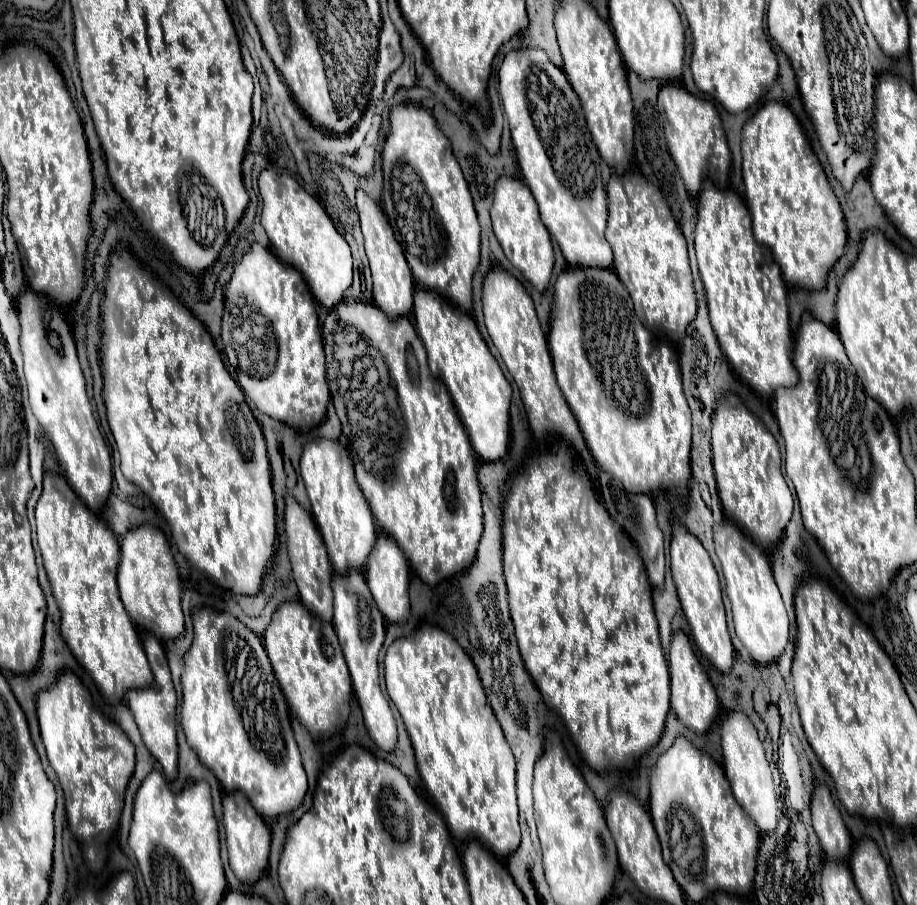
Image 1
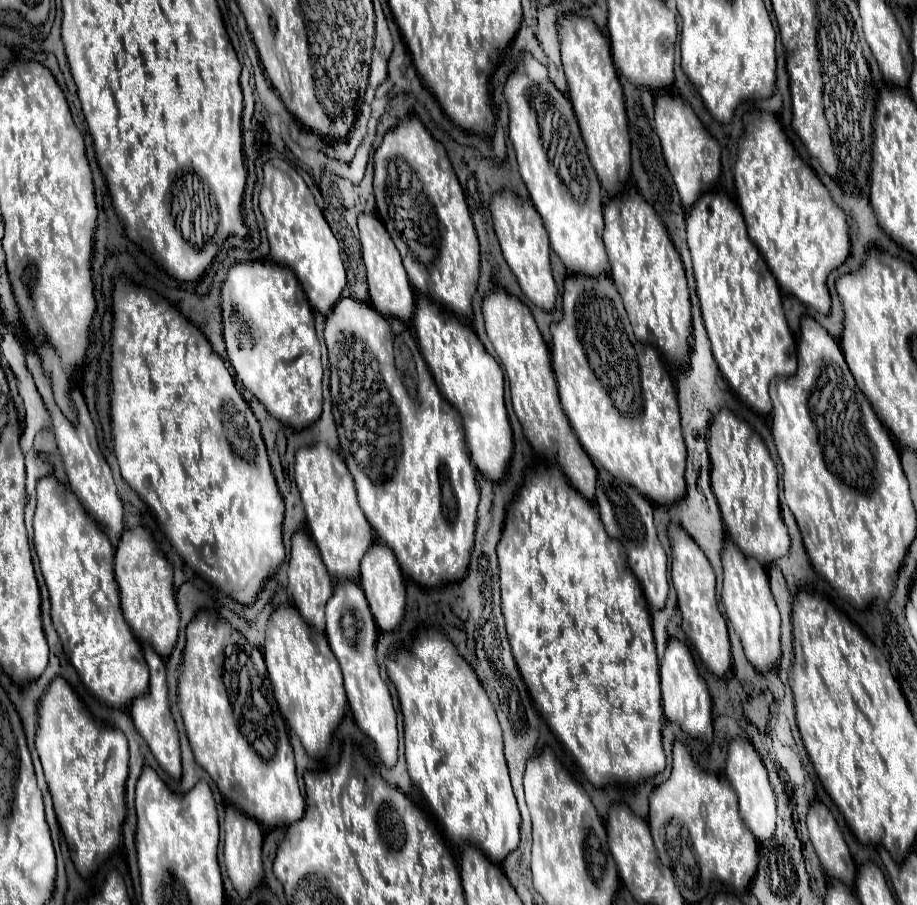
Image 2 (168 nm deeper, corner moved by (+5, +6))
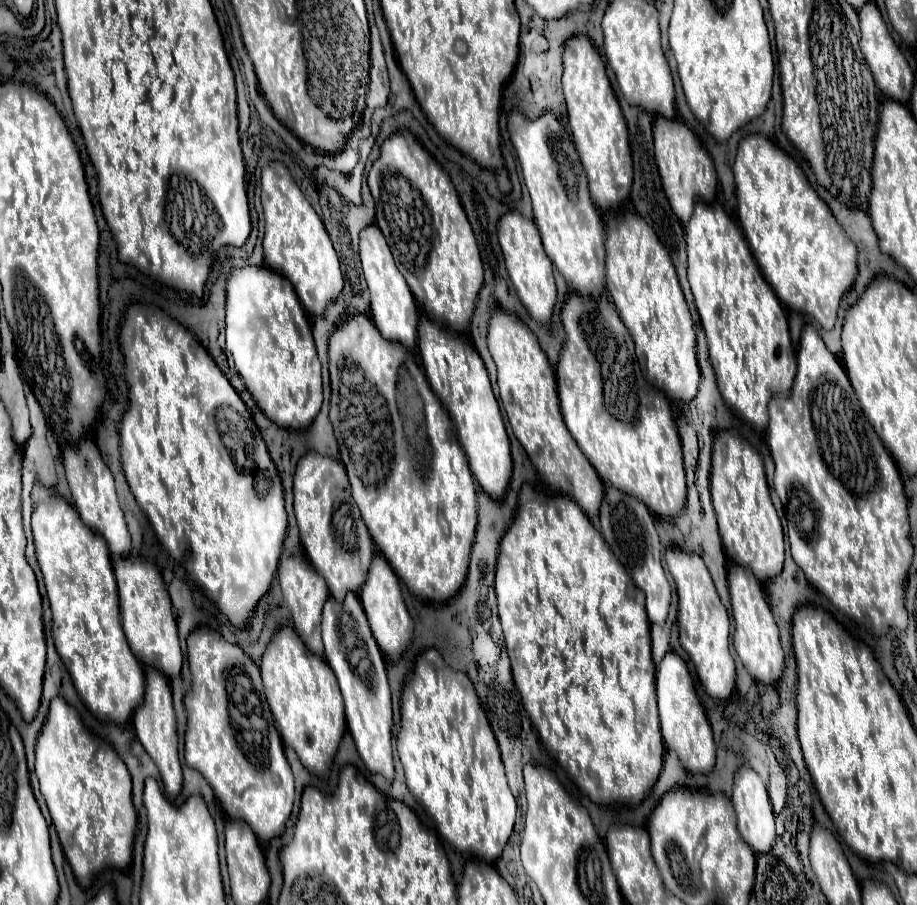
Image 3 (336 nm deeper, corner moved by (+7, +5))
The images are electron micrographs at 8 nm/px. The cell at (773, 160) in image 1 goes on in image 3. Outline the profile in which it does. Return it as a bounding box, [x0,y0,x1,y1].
[734,134,856,330]

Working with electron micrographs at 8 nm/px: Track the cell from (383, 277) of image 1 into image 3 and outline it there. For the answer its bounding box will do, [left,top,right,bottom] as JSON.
[360,224,418,348]

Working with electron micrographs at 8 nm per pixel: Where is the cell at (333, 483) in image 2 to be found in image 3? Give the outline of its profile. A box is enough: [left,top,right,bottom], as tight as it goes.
[294,452,374,600]

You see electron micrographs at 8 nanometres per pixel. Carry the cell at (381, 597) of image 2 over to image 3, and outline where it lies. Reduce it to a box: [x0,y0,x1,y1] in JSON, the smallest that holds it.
[360,554,414,660]

